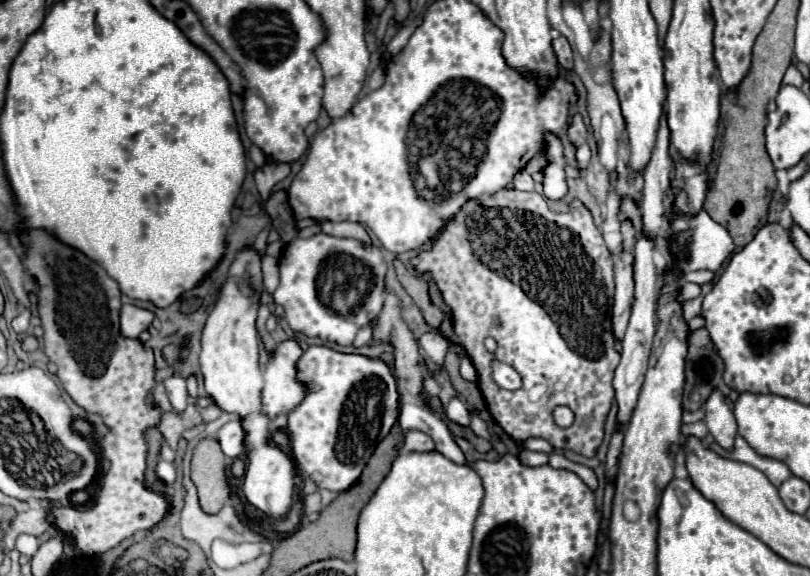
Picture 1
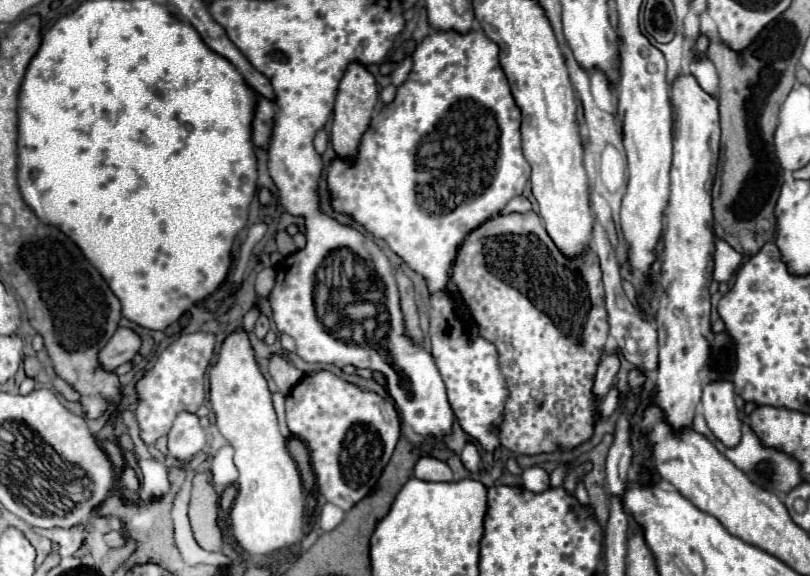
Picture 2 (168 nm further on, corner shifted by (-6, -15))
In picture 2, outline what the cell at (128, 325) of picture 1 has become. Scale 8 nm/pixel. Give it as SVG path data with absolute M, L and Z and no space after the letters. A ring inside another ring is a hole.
M119 327L111 341L99 353L99 361L103 363L105 369L117 369L119 365L131 361L139 353L139 349L141 337L129 327Z

